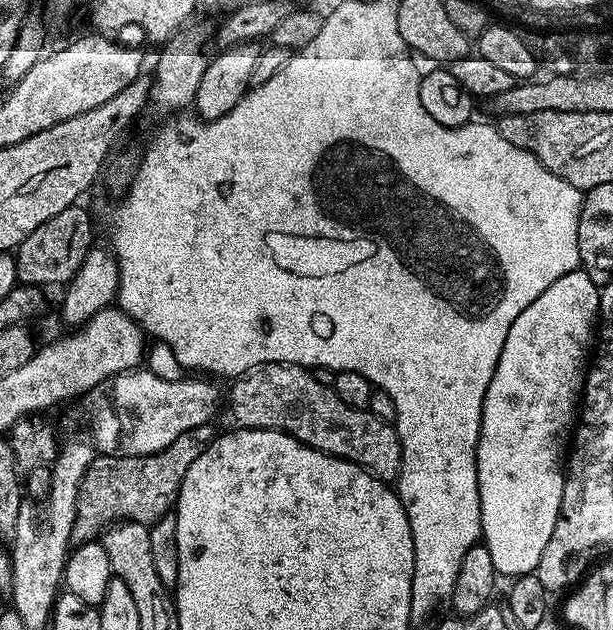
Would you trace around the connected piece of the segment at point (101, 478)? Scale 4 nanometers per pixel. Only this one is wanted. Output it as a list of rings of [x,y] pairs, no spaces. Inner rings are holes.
[[[213,424],[201,425],[196,427],[192,431],[188,431],[184,435],[180,435],[180,439],[176,439],[172,443],[168,443],[168,447],[164,447],[164,451],[159,453],[153,453],[147,457],[120,457],[117,455],[95,455],[92,459],[92,463],[88,467],[88,471],[84,471],[82,476],[82,482],[80,483],[80,495],[76,499],[76,523],[72,523],[72,535],[70,536],[71,542],[74,545],[83,545],[85,541],[96,541],[101,538],[105,529],[110,528],[112,522],[117,519],[118,521],[135,521],[136,523],[144,523],[145,525],[155,525],[159,519],[163,517],[165,513],[171,512],[175,508],[178,492],[180,487],[184,483],[184,475],[188,475],[188,467],[192,467],[192,463],[196,463],[196,459],[200,459],[200,455],[206,450],[207,445],[214,440],[216,436],[216,430]]]

